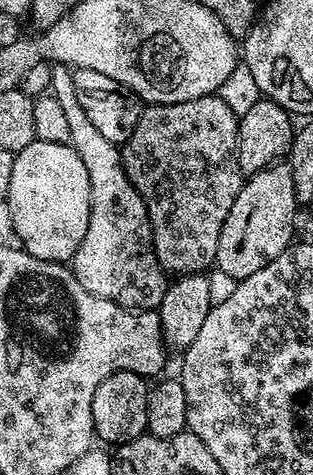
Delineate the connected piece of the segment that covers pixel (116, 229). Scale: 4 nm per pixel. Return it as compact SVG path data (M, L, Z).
M53 67L50 94L58 98L58 103L66 114L72 149L76 151L78 158L82 158L86 174L90 174L90 222L86 226L86 238L82 238L70 261L72 273L90 294L128 308L128 300L132 300L132 280L144 280L144 268L148 268L152 227L148 221L146 206L138 190L134 190L124 163L120 161L120 148L112 144L110 138L102 138L102 134L98 134L90 118L86 118L82 111L82 105L74 94L71 67Z

